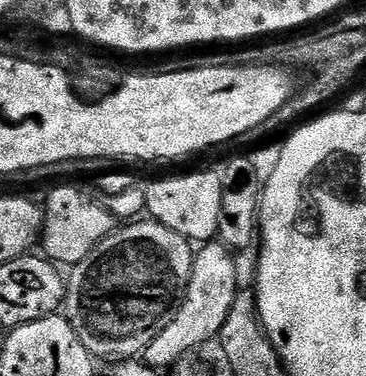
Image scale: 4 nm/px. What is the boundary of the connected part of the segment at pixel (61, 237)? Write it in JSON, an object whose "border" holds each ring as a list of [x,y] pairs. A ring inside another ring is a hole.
{"border":[[[68,183],[55,184],[55,189],[44,200],[44,216],[40,221],[40,249],[42,245],[41,252],[51,262],[73,267],[80,264],[108,234],[114,232],[116,219],[103,202],[101,205],[88,194],[81,193],[76,186],[64,184]]]}

